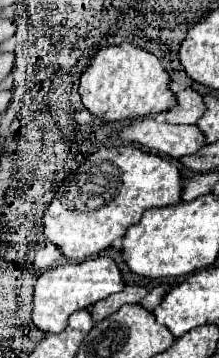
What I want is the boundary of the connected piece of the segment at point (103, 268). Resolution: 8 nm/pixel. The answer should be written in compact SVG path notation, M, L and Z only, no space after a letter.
M95 257L85 259L81 263L65 263L55 269L45 271L37 283L33 293L33 323L37 329L45 333L61 333L67 327L67 319L71 313L79 309L87 309L95 305L97 301L121 291L125 285L121 281L121 275L109 275L109 267L117 267L113 259L109 257Z

